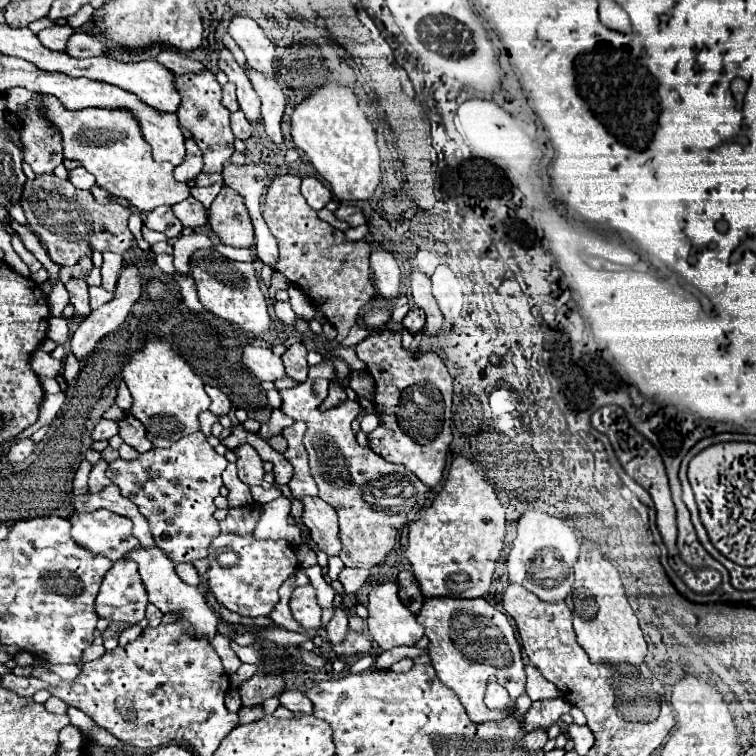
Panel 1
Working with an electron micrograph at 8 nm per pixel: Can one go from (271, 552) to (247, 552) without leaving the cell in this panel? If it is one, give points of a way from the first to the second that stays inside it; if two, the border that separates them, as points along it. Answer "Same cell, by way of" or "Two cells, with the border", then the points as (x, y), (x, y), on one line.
Same cell, by way of (266, 545)

